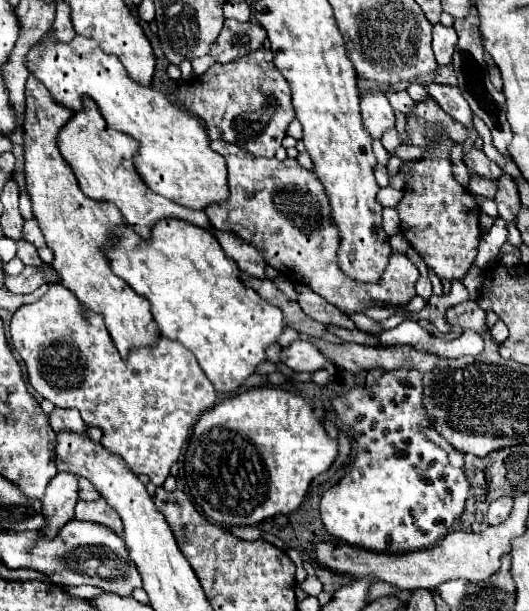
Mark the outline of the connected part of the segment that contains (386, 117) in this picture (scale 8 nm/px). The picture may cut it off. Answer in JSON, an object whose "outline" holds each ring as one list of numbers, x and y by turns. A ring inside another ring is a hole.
{"outline":[[374,90,364,92,360,96,360,108,362,108,364,126,372,138,380,138,386,128,394,126,392,106,382,92,374,92]]}

